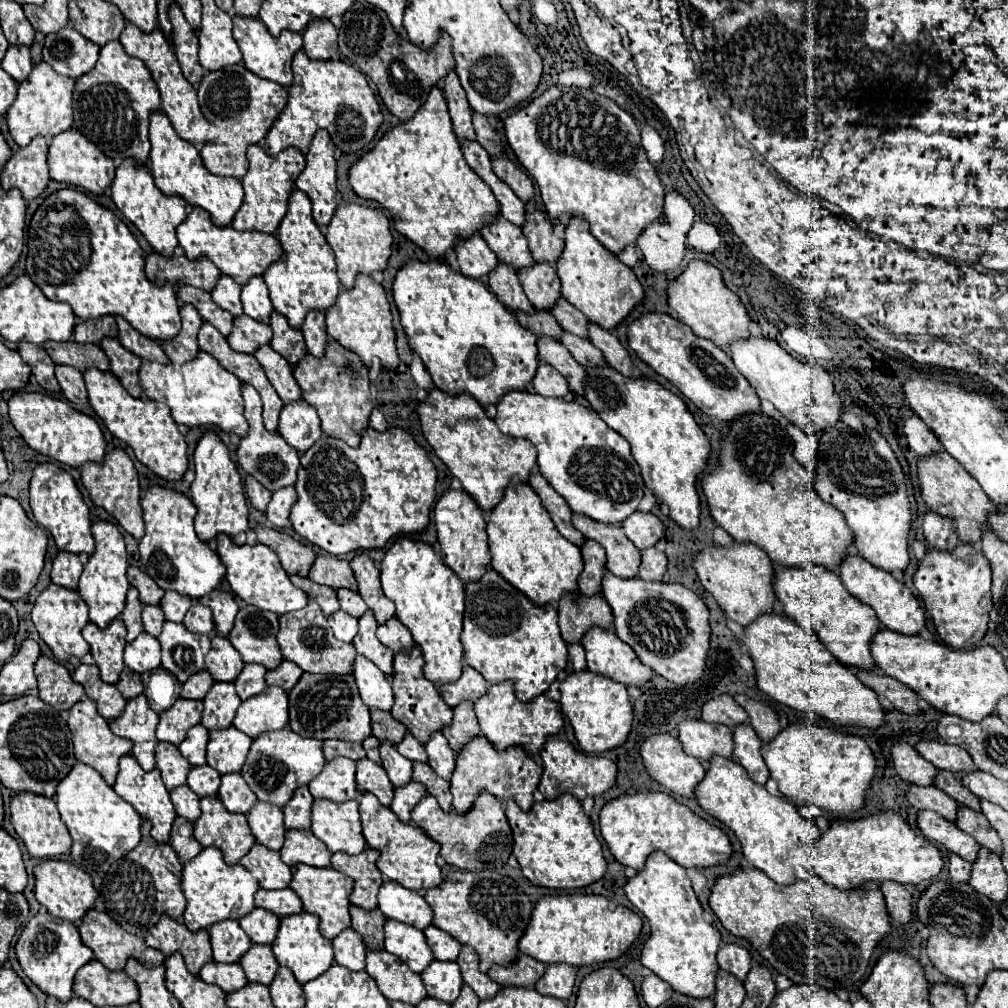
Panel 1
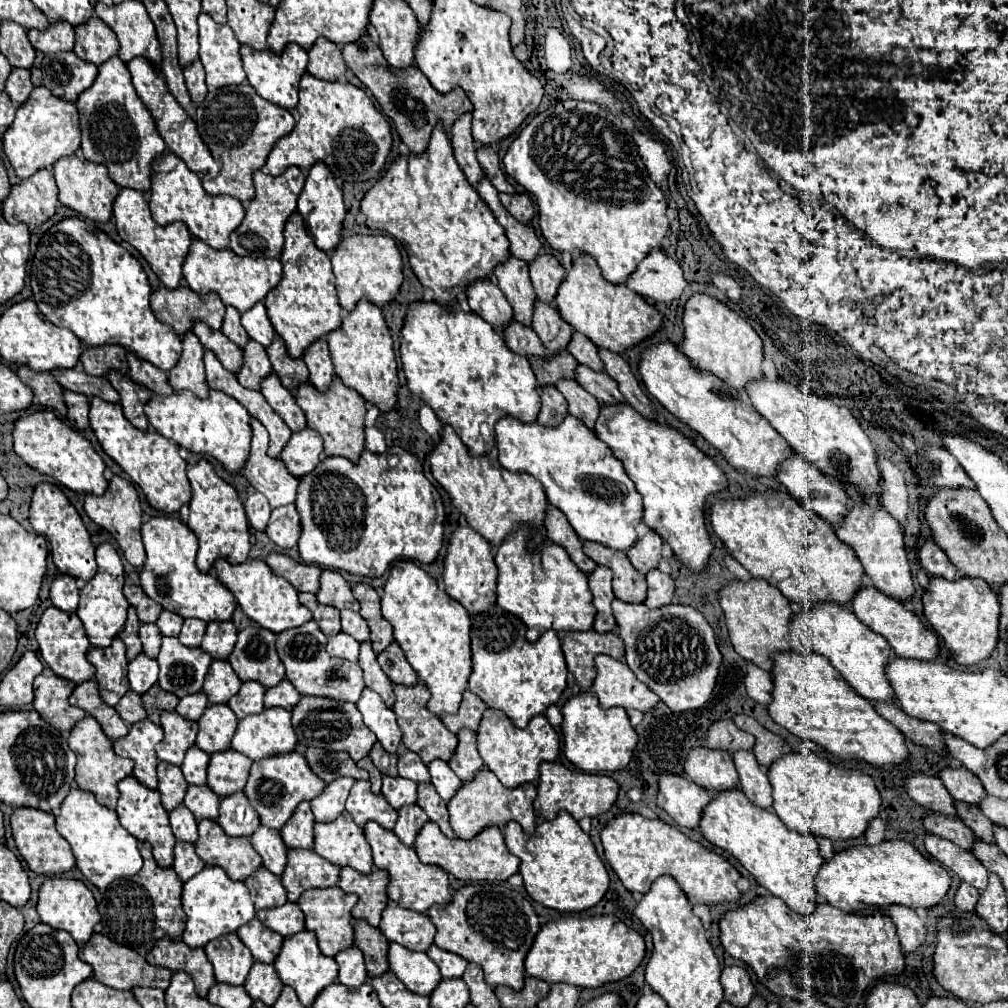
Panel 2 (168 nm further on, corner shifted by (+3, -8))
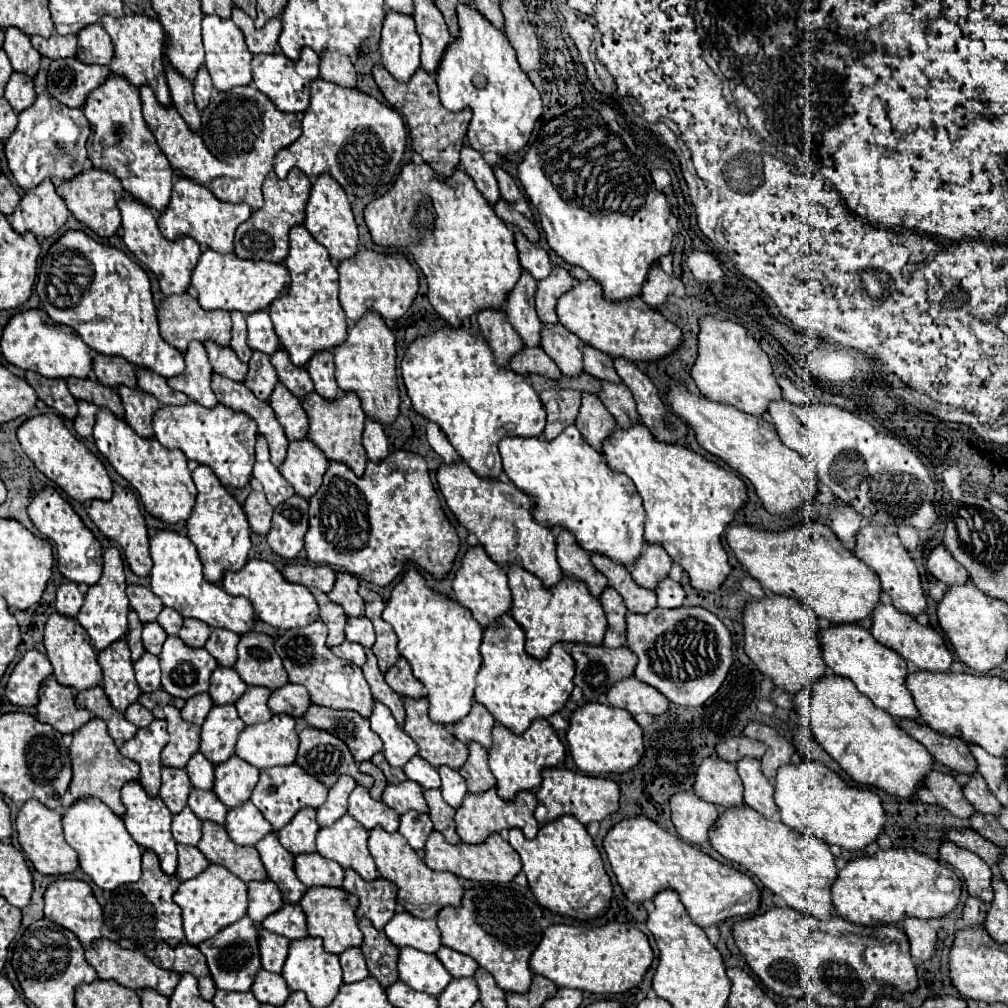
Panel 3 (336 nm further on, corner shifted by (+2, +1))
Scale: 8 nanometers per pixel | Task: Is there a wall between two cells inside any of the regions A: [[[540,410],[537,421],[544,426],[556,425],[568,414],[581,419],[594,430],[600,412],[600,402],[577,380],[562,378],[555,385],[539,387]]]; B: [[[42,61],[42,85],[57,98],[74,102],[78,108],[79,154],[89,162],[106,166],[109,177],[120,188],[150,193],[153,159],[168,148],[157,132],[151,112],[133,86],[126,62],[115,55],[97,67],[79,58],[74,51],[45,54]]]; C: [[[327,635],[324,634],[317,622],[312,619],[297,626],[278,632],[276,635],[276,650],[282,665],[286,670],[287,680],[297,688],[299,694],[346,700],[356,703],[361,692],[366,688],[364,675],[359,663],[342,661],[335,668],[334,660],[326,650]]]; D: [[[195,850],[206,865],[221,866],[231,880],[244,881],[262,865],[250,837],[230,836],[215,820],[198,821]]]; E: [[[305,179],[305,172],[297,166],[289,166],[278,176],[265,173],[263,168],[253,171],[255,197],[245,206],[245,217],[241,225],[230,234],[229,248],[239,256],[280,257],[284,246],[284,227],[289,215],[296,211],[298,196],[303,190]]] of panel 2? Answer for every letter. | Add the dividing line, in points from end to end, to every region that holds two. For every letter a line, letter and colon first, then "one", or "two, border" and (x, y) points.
A: two, border (555, 385), (554, 387), (566, 402), (568, 412)
B: two, border (98, 67), (92, 84), (75, 102)
C: one
D: one
E: one

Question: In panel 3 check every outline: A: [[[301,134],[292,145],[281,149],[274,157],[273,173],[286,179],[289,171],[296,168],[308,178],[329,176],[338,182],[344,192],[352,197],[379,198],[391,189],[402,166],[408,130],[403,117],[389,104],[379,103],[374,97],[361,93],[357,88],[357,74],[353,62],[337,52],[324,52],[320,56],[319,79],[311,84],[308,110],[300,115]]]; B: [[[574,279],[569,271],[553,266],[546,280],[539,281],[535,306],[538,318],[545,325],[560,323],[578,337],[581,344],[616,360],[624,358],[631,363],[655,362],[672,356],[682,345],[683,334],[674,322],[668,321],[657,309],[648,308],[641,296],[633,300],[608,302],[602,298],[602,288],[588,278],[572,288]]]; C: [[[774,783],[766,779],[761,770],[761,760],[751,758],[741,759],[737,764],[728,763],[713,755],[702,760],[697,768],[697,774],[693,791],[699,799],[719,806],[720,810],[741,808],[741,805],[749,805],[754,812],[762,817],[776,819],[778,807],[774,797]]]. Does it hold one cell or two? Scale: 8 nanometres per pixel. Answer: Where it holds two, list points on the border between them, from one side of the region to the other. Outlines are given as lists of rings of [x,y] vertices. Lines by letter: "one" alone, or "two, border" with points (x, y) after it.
A: two, border (319, 78), (321, 77), (324, 80), (341, 86), (356, 88)
B: two, border (571, 288), (556, 301), (555, 312), (559, 322)
C: two, border (737, 764), (736, 771), (742, 782), (742, 798), (745, 803)

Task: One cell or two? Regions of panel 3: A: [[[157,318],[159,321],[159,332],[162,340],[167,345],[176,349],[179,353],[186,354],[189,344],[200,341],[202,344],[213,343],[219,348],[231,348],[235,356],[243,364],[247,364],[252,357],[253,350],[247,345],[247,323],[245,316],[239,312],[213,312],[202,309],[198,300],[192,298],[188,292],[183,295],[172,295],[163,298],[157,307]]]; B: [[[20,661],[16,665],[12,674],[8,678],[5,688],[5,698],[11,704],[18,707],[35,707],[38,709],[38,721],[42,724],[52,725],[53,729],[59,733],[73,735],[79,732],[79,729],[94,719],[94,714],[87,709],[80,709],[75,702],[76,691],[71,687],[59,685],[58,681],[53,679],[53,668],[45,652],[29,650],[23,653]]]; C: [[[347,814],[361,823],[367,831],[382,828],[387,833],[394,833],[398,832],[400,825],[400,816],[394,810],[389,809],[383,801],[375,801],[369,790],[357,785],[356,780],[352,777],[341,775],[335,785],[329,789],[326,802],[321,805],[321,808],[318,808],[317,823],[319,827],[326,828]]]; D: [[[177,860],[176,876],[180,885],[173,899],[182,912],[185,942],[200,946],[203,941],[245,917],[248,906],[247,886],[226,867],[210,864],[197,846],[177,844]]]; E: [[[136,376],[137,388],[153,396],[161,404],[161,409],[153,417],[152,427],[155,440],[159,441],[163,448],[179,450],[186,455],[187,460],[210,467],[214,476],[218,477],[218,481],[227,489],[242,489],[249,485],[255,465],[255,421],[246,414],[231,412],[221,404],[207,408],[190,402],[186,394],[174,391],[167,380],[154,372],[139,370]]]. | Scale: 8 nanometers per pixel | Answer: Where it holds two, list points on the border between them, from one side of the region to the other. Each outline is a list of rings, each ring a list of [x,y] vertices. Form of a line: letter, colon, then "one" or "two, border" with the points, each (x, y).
A: two, border (230, 312), (230, 330), (230, 347)
B: two, border (52, 676), (48, 676), (41, 683), (38, 691), (38, 702), (35, 707)
C: two, border (357, 785), (352, 790), (347, 801), (348, 813)
D: two, border (210, 864), (195, 876), (180, 881)
E: two, border (189, 403), (179, 405), (161, 404)

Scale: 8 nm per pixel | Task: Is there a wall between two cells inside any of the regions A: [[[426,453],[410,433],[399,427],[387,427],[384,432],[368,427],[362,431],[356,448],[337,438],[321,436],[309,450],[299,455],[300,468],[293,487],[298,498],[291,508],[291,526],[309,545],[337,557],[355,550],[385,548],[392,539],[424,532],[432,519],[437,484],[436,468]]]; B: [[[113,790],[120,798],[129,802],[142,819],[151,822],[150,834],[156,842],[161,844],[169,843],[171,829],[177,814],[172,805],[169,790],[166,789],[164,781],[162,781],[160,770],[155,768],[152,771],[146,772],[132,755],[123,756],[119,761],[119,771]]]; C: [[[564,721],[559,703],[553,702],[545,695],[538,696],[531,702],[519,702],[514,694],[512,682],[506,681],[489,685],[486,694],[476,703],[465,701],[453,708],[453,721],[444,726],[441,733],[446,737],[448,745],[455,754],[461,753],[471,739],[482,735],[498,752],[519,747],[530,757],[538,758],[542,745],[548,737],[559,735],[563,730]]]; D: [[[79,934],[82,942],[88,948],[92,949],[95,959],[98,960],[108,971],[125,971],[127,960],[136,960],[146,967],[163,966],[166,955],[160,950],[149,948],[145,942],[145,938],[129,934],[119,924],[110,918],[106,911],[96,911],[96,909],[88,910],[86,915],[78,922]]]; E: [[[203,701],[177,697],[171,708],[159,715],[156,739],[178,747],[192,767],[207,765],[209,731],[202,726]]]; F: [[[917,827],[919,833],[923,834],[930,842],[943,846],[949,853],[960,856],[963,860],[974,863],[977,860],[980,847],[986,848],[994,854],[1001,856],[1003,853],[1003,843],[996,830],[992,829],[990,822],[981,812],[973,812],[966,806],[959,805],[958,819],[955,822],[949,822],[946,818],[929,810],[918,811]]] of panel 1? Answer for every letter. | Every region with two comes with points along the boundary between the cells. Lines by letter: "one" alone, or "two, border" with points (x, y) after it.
A: one
B: one
C: two, border (474, 703), (473, 709), (481, 734)
D: one
E: two, border (200, 723), (194, 725), (186, 733), (179, 746)
F: two, border (954, 823), (967, 833), (980, 846)

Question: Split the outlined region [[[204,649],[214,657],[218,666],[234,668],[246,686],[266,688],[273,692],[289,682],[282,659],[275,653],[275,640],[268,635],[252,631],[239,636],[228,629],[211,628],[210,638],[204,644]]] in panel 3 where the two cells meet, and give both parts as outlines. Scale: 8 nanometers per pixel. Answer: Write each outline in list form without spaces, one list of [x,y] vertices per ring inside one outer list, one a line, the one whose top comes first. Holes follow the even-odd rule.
[[[211,628],[211,635],[204,644],[204,649],[214,657],[218,666],[234,668],[238,658],[237,645],[240,636],[228,629]]]
[[[255,631],[240,636],[235,672],[246,686],[276,691],[288,684],[282,659],[275,653],[275,640]]]

